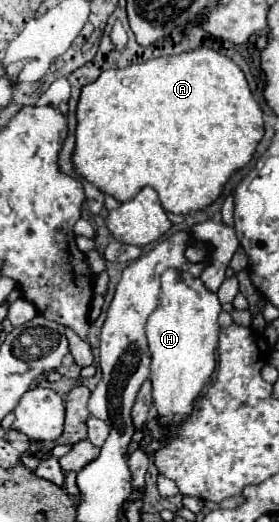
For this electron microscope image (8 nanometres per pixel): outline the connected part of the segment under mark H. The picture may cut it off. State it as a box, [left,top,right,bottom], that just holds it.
[145,269,221,425]

